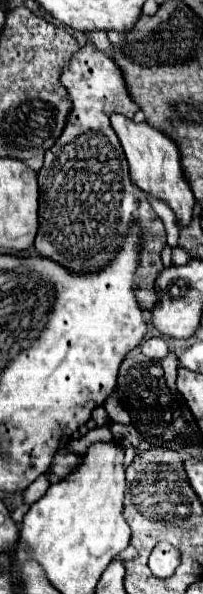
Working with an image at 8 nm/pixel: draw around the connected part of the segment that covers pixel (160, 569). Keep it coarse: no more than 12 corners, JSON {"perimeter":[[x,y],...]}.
{"perimeter":[[168,542],[156,544],[150,570],[156,578],[172,576],[180,552]]}

